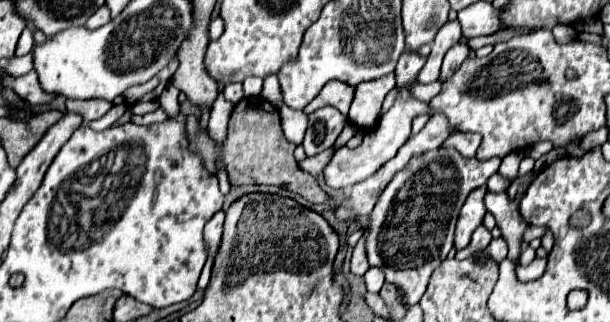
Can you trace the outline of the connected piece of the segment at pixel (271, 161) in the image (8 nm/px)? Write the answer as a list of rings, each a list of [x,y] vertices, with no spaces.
[[[262,96],[240,100],[228,122],[228,138],[222,150],[222,158],[228,168],[228,176],[232,184],[280,184],[288,190],[304,196],[310,202],[326,202],[328,194],[320,188],[318,180],[304,172],[294,160],[294,144],[288,142],[282,134],[280,114],[276,106],[272,106]]]

